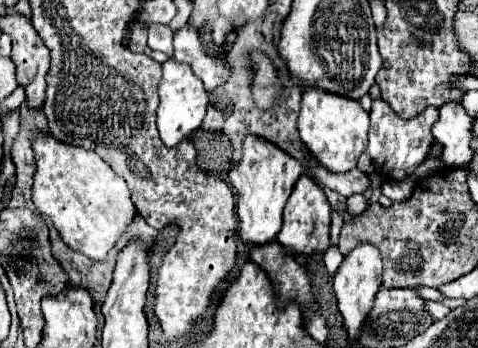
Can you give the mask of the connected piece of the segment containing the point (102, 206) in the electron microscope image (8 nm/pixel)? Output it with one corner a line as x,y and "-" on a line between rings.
36,134
32,146
38,164
32,188
34,206
52,218
54,228
60,232
60,238
68,248
86,254
90,260
104,262
106,254
136,216
124,178
116,176
92,150
64,146
50,134

